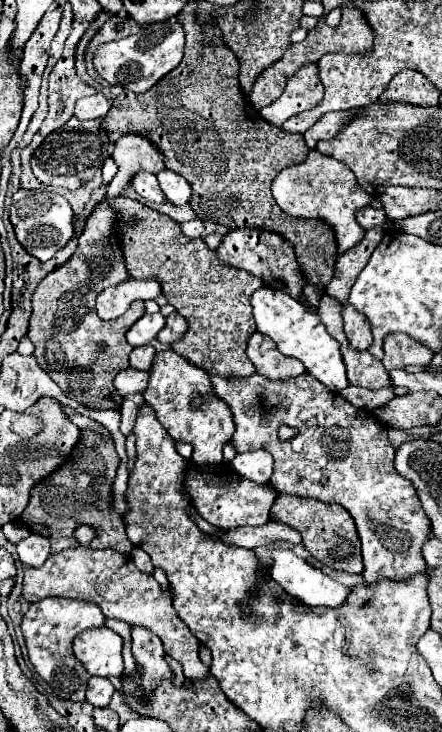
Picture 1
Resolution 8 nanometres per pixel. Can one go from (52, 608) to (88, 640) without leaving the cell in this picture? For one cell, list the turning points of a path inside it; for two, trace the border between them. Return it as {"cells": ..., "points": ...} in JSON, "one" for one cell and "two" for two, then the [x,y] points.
{"cells":"two","points":[[92,676],[86,674],[85,667],[74,658],[73,639],[74,636],[90,628],[105,626]]}

